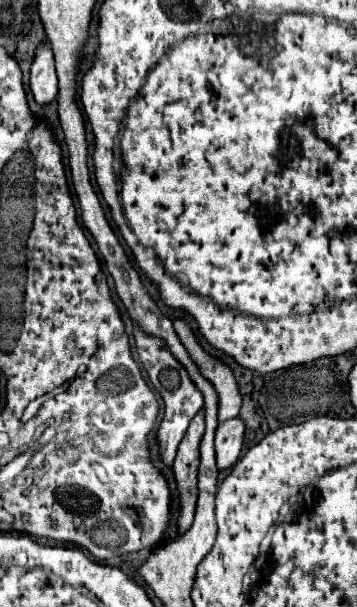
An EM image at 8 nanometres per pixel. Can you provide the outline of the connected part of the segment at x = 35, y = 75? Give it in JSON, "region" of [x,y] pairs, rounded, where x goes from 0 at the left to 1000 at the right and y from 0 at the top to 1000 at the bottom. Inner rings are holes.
{"region":[[[120,71],[98,84],[98,100],[87,107],[87,153],[109,173],[126,173],[160,160],[160,124],[148,81]]]}

